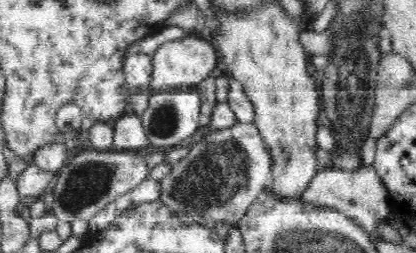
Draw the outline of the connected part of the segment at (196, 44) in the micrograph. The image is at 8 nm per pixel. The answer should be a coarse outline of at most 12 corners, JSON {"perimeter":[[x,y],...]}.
{"perimeter":[[203,36],[168,41],[152,56],[151,94],[194,88],[217,51]]}

